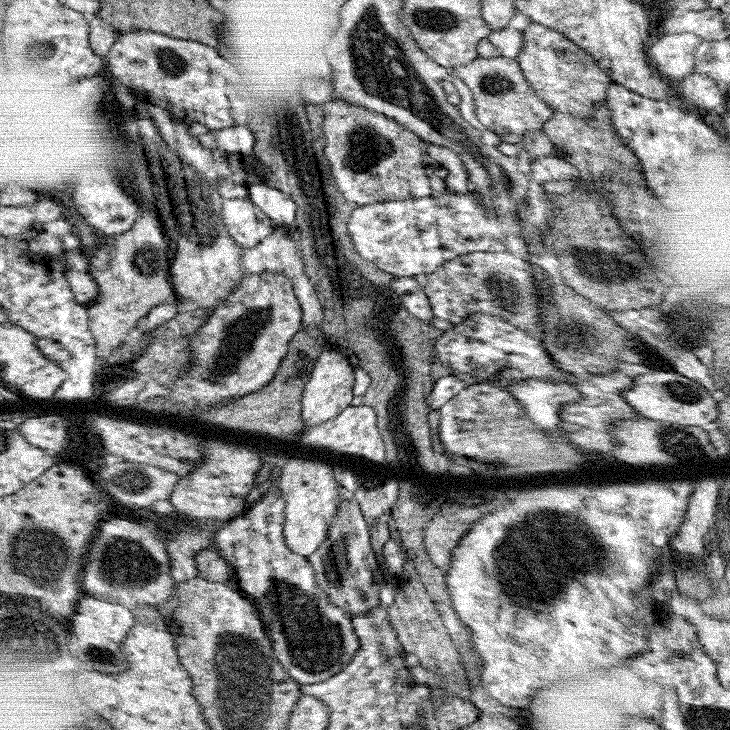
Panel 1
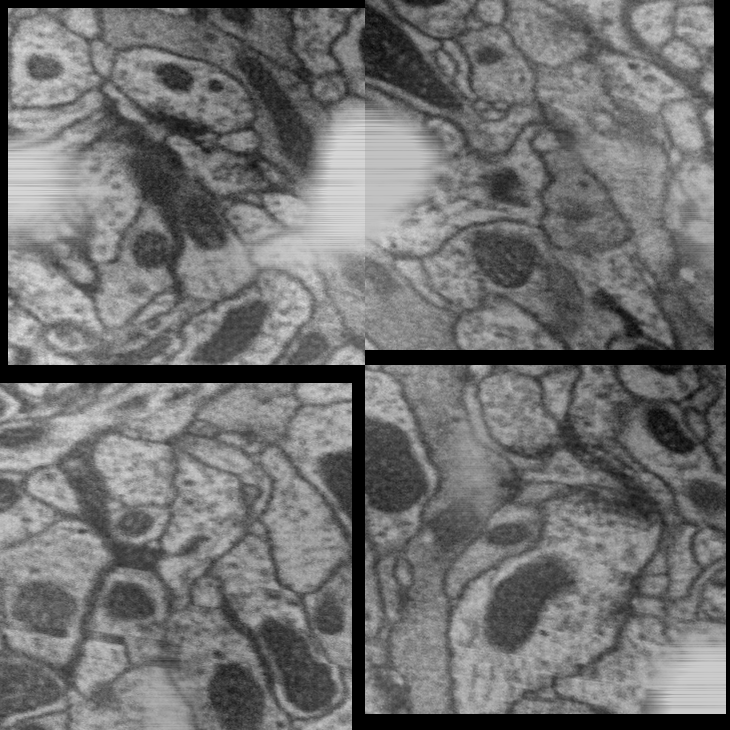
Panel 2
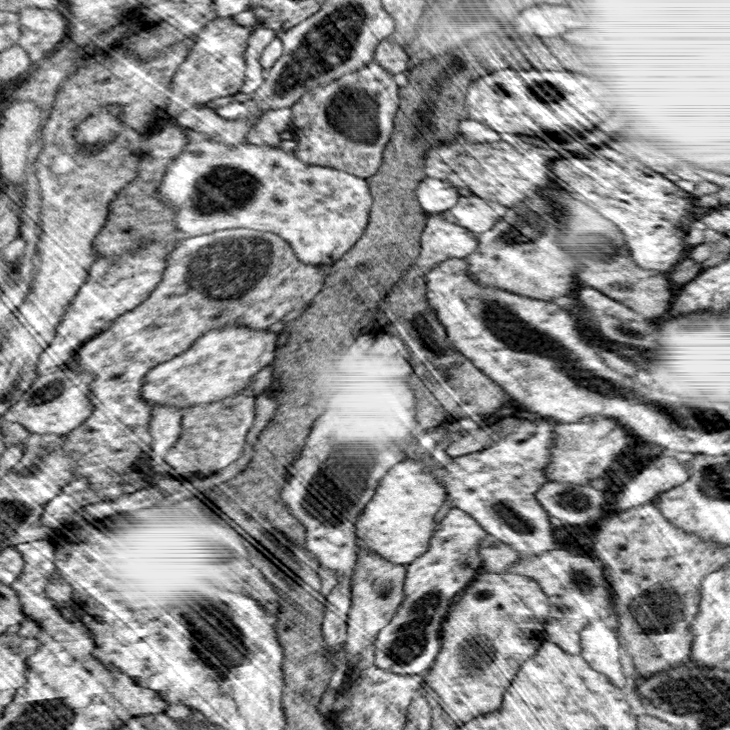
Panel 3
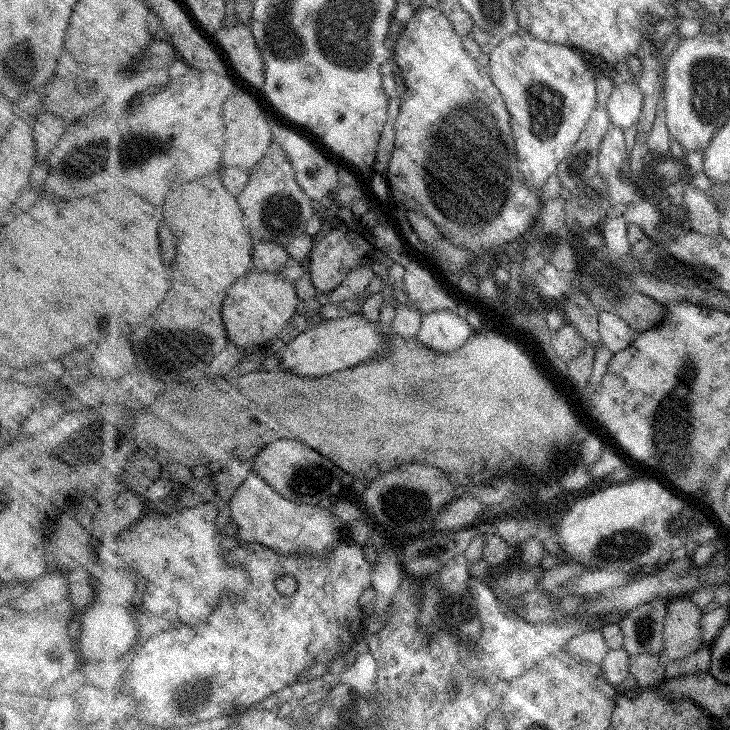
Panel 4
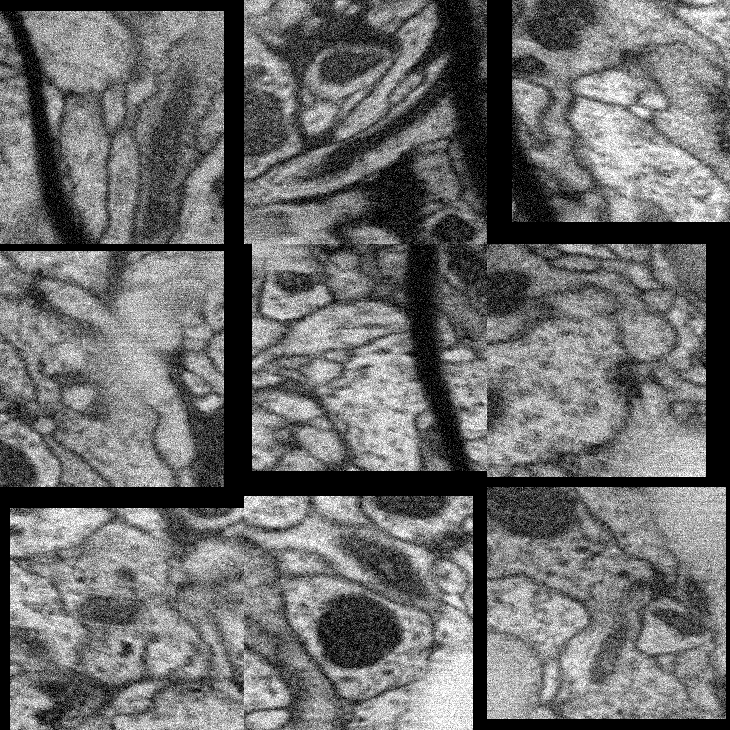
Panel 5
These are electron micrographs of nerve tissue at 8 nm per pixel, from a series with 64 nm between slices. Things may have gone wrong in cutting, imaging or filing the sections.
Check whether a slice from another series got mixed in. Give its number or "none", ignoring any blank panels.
4

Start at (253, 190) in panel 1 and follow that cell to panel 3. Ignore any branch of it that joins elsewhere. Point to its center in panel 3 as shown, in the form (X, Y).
(434, 197)

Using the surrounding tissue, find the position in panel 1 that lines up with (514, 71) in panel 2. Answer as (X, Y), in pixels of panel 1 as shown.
(525, 107)

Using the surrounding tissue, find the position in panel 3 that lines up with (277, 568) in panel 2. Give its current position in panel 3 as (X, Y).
(433, 537)

